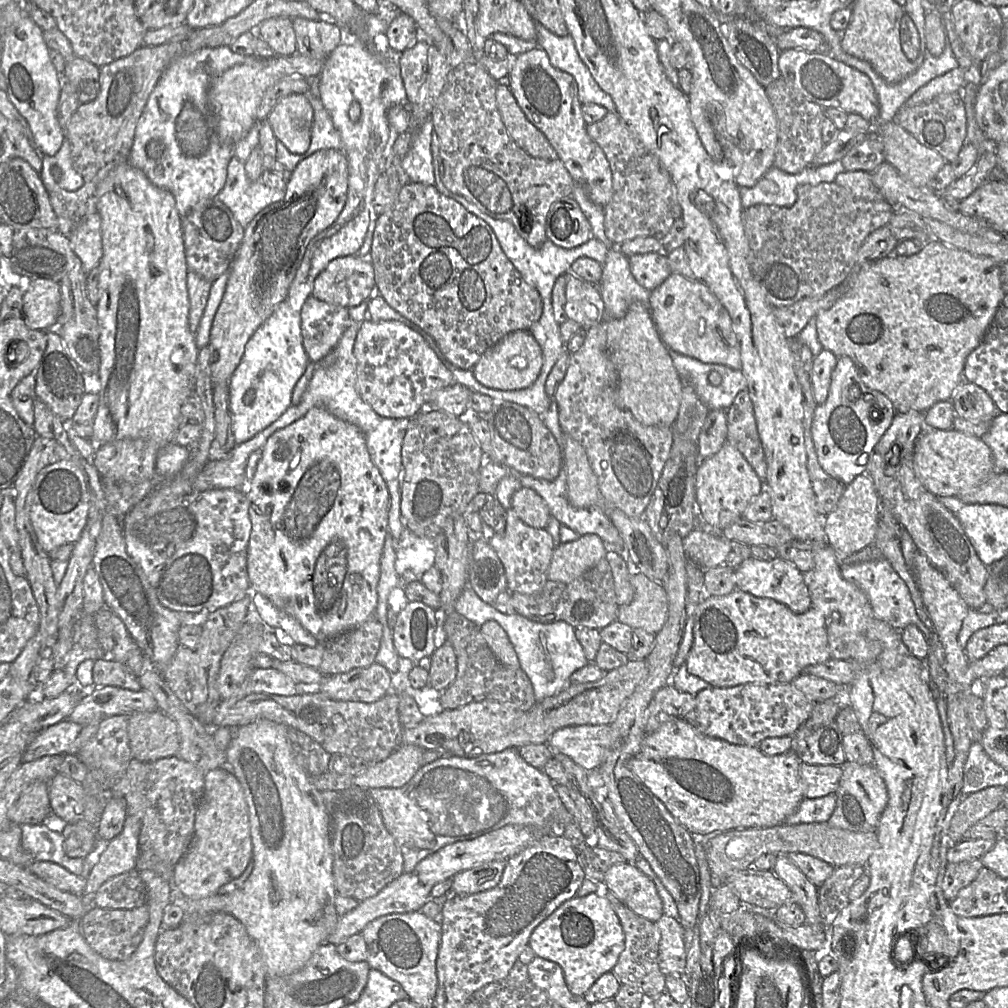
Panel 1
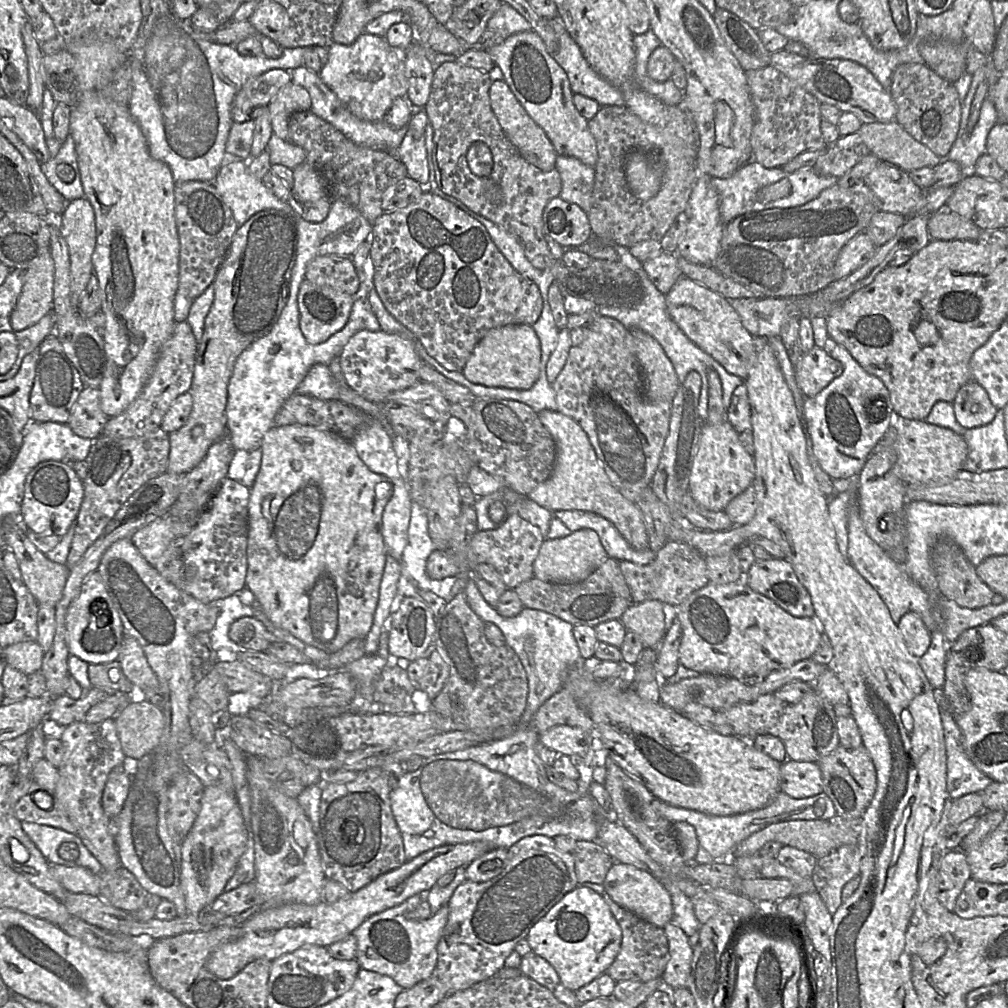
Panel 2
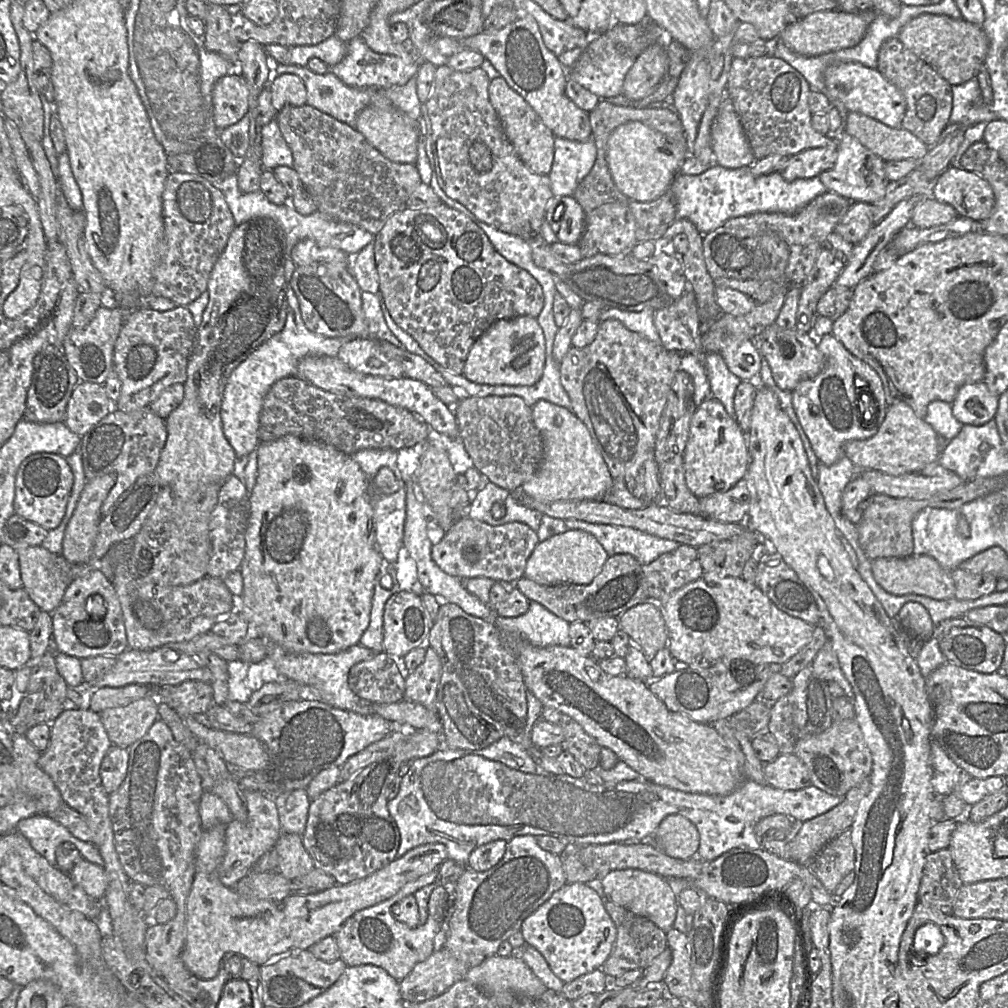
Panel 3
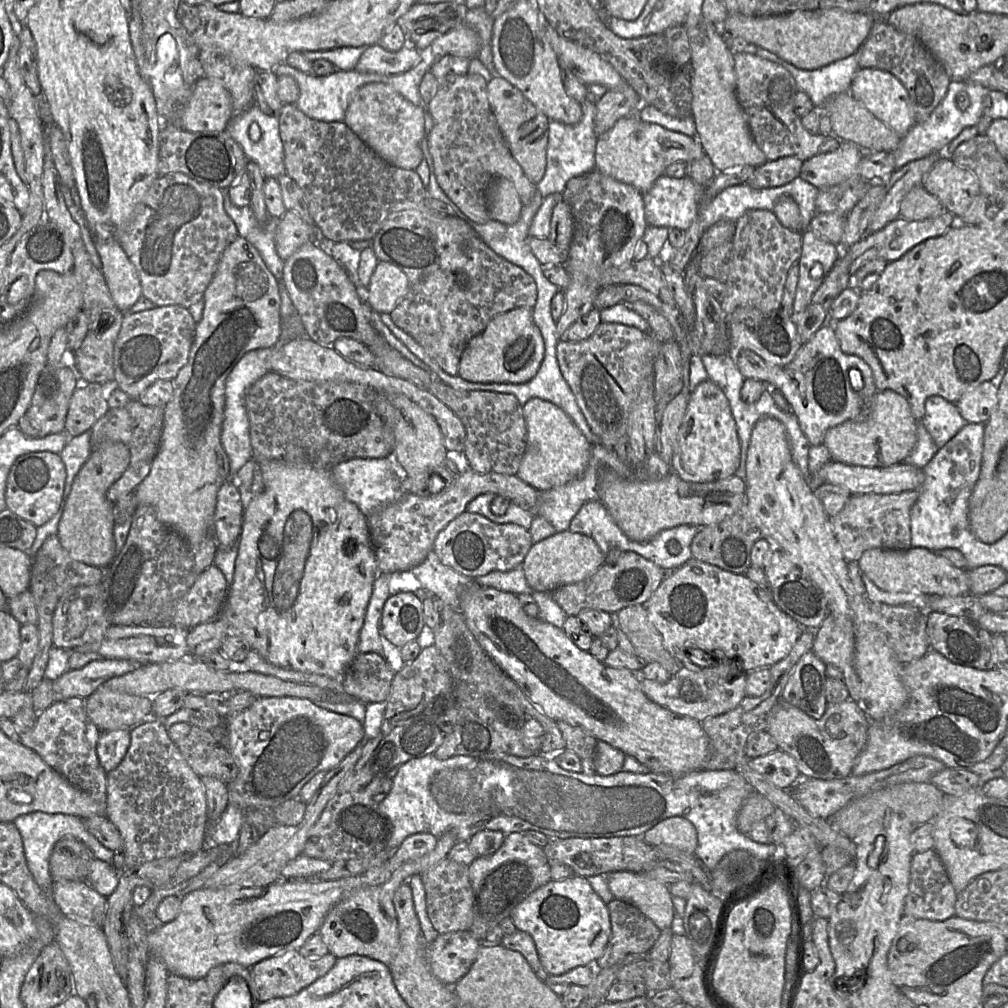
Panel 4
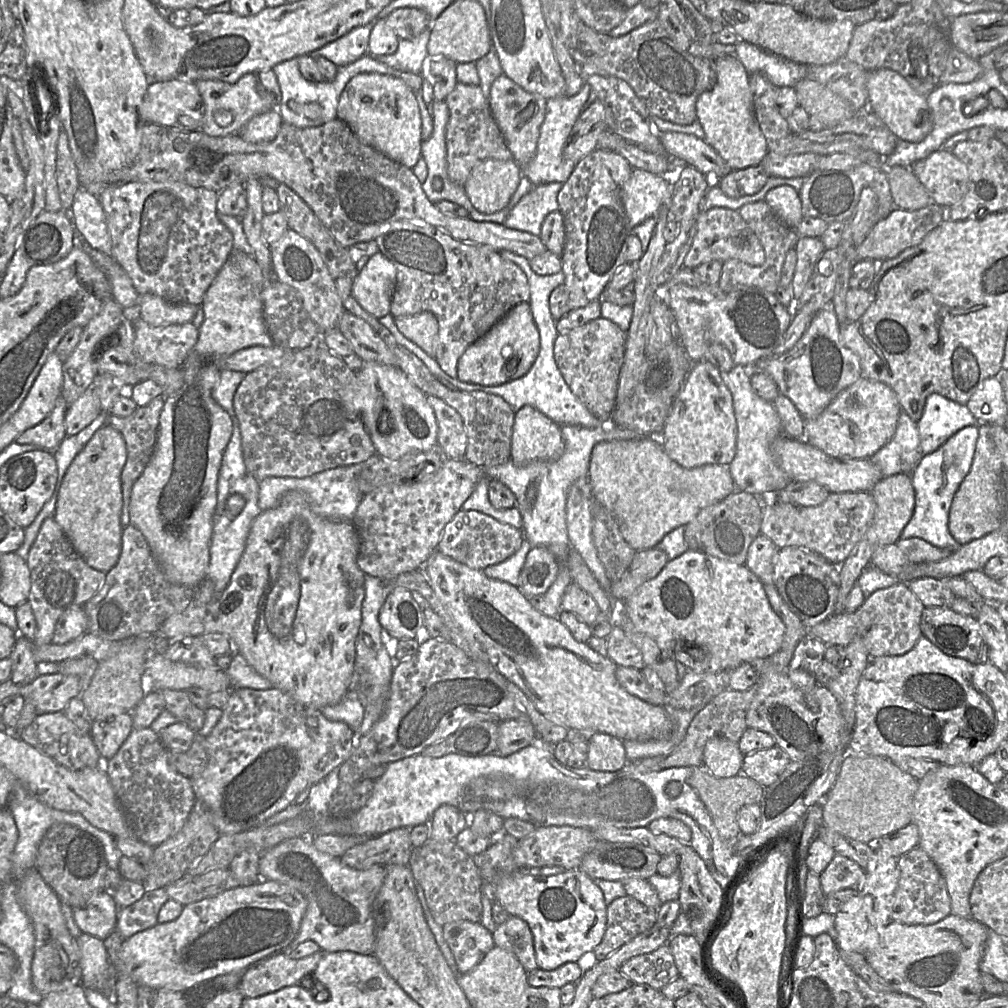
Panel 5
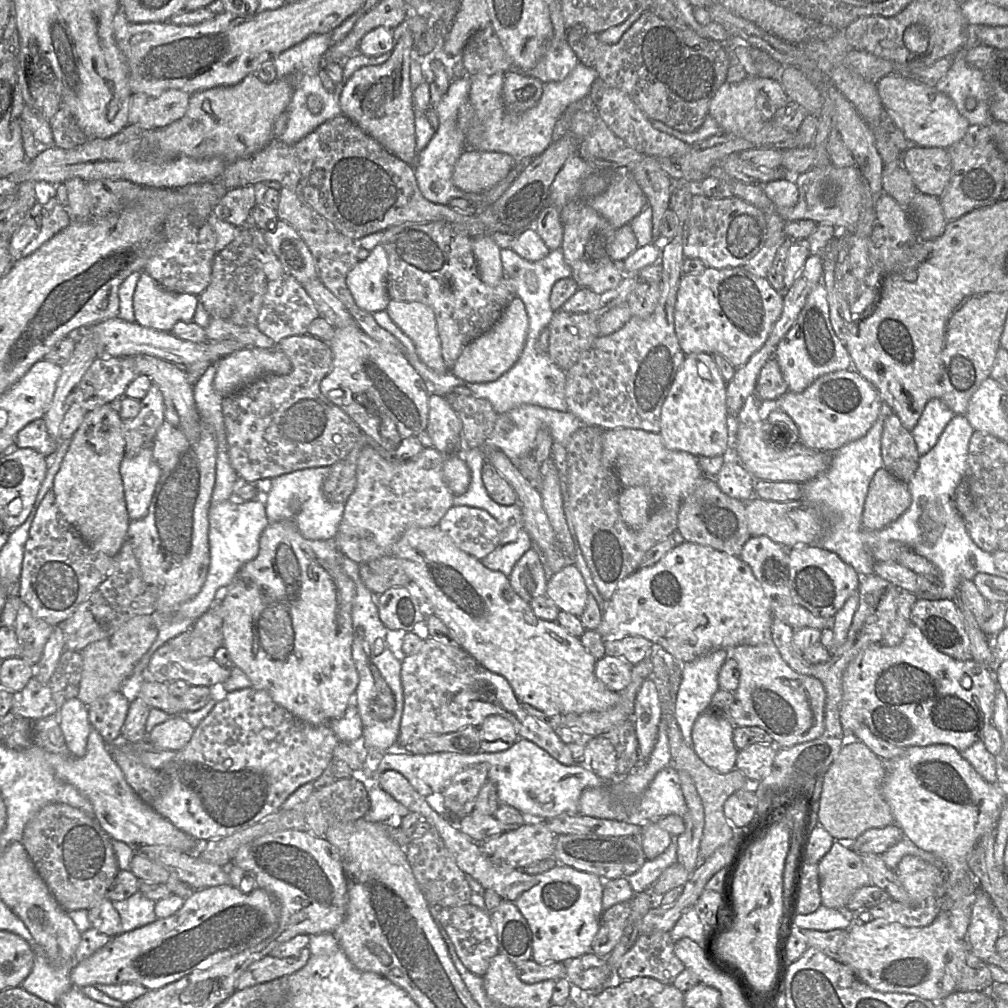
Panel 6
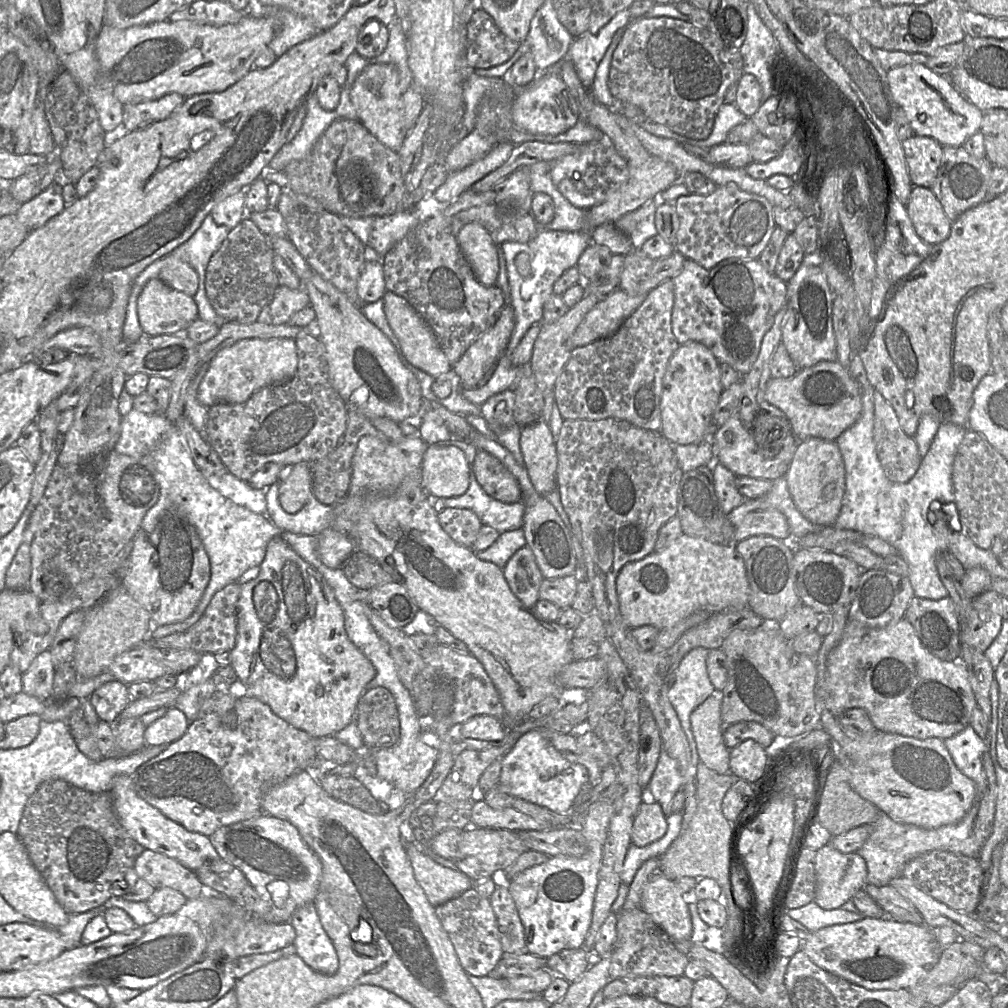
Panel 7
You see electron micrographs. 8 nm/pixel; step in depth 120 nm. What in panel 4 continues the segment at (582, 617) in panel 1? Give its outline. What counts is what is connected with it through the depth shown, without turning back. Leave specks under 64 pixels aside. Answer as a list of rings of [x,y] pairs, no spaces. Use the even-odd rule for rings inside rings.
[[[622,552],[614,564],[604,563],[588,578],[573,584],[560,586],[550,592],[552,598],[568,616],[577,616],[583,609],[594,609],[608,613],[633,605],[642,605],[657,590],[666,571],[633,552]]]

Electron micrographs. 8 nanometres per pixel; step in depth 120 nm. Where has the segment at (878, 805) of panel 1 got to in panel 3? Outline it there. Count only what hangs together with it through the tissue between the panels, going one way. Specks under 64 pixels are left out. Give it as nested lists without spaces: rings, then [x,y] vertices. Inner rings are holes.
[[[855,719],[833,721],[832,725],[823,733],[801,739],[796,744],[793,754],[799,757],[806,766],[811,784],[830,795],[845,797],[852,788],[860,785],[866,779],[870,780],[873,760]]]

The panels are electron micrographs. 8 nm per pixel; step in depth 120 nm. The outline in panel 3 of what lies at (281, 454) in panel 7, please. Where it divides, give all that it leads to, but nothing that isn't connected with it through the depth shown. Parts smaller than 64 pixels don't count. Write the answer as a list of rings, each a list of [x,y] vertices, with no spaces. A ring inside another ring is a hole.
[[[289,376],[276,381],[266,394],[258,436],[260,442],[286,435],[321,442],[352,455],[365,449],[400,450],[425,442],[431,428],[418,416],[402,407],[378,399],[346,396],[320,389],[309,382]]]

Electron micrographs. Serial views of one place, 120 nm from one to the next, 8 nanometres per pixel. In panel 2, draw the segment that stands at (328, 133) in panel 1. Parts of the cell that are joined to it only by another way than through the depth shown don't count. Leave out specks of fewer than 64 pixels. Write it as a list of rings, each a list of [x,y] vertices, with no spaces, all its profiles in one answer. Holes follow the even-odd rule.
[[[299,66],[287,71],[290,73],[292,82],[302,86],[309,93],[311,98],[310,111],[313,114],[330,123],[348,139],[358,145],[395,153],[396,155],[396,151],[407,133],[409,123],[400,128],[395,128],[386,124],[384,121],[371,122],[360,119],[350,111],[346,104],[339,100],[337,95],[322,81],[318,73],[309,70],[304,66]]]

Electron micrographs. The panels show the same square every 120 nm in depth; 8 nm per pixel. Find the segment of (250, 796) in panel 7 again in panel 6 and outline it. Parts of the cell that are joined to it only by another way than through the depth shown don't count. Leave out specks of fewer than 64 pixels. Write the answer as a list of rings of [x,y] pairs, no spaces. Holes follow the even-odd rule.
[[[244,688],[232,691],[217,702],[210,713],[194,728],[190,741],[181,750],[176,752],[173,760],[167,765],[164,773],[164,790],[151,804],[151,807],[175,825],[178,829],[194,837],[196,840],[209,841],[229,836],[244,830],[267,816],[277,812],[285,800],[304,784],[315,781],[333,762],[333,751],[340,740],[336,737],[329,725],[314,726],[300,721],[286,709],[278,705],[271,696],[263,690]]]

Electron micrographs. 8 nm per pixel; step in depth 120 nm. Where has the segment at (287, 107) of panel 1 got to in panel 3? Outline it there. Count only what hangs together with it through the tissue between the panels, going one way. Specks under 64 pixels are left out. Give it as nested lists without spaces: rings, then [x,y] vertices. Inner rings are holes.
[[[293,74],[274,76],[270,83],[271,102],[277,112],[286,106],[303,106],[307,102],[303,81]]]

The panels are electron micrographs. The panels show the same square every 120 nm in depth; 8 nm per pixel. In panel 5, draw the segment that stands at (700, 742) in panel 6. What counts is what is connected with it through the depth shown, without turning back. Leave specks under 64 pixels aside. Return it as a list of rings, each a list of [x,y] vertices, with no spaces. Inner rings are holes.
[[[722,737],[709,739],[703,751],[703,765],[717,778],[729,778],[742,772],[743,758],[738,743]]]

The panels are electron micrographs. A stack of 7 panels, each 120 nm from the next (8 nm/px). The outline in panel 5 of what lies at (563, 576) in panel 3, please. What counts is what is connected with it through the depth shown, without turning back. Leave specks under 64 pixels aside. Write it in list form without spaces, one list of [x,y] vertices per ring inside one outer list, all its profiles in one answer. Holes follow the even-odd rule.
[[[532,547],[520,573],[521,593],[529,598],[544,595],[556,580],[559,573],[560,562],[545,547]]]

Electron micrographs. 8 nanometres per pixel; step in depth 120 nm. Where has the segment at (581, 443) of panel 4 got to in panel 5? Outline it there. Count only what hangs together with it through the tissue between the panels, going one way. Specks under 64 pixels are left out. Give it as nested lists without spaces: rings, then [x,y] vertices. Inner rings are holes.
[[[530,405],[515,413],[511,439],[511,460],[515,464],[555,460],[563,449],[559,424]]]

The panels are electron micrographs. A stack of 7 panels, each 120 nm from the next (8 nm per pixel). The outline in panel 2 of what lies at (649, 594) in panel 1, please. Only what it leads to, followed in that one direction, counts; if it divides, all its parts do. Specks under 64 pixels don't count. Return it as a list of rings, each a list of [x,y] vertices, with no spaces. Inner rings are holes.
[[[658,600],[630,605],[620,620],[627,631],[636,633],[644,648],[657,648],[666,634],[667,607]]]

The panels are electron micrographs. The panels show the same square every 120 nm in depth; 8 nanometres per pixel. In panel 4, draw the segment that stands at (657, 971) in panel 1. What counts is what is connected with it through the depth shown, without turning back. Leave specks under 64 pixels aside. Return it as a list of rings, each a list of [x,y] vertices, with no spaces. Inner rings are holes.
[[[613,899],[606,905],[612,932],[604,954],[597,959],[600,970],[621,962],[630,954],[646,955],[661,933],[654,922],[632,904]]]

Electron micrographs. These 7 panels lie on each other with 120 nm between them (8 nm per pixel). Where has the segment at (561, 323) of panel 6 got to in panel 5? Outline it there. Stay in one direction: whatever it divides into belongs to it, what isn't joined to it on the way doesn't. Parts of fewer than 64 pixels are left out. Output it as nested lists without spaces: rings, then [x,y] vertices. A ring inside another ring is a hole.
[[[599,317],[567,333],[558,334],[554,342],[554,358],[564,380],[585,407],[600,420],[609,420],[615,407],[626,341],[625,331],[611,320]]]

